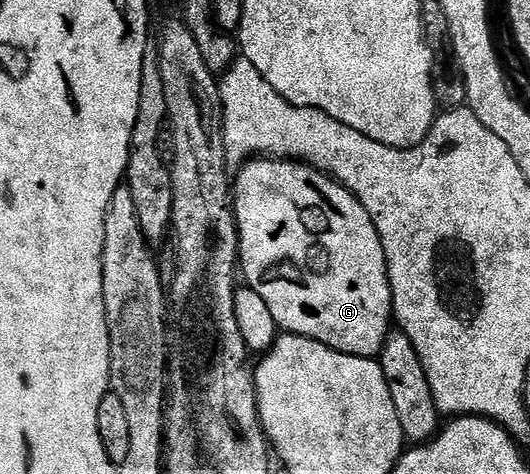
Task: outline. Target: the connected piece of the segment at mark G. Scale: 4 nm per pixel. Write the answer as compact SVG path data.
M255 157L249 163L243 163L237 168L236 178L232 183L232 202L234 204L234 219L238 223L238 258L240 260L240 275L245 286L256 289L264 302L268 304L268 313L278 323L283 332L292 335L303 335L309 339L320 341L332 349L345 355L355 355L361 359L372 359L382 354L382 346L386 336L392 330L394 318L394 302L388 277L388 265L384 257L384 245L380 245L380 233L376 233L376 225L372 225L372 217L368 217L368 209L356 201L356 197L342 184L330 178L329 175L309 167L306 163L296 163L293 159L267 159Z

